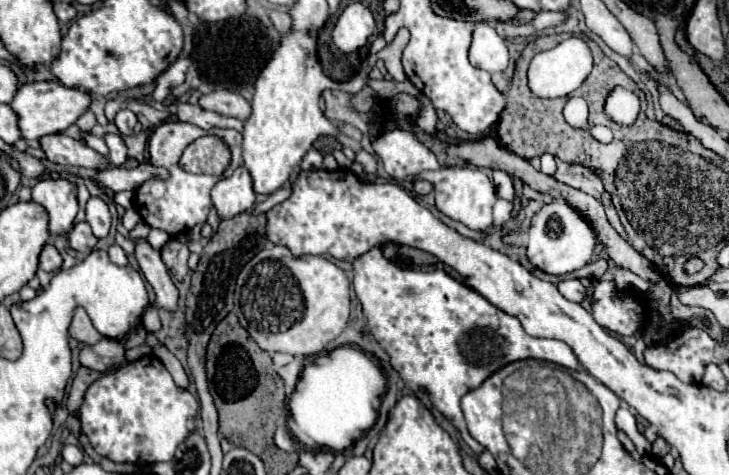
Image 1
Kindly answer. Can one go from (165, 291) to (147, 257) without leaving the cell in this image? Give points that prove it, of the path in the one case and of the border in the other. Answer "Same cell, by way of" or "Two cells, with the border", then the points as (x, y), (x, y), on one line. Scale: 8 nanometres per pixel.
Same cell, by way of (160, 271)

